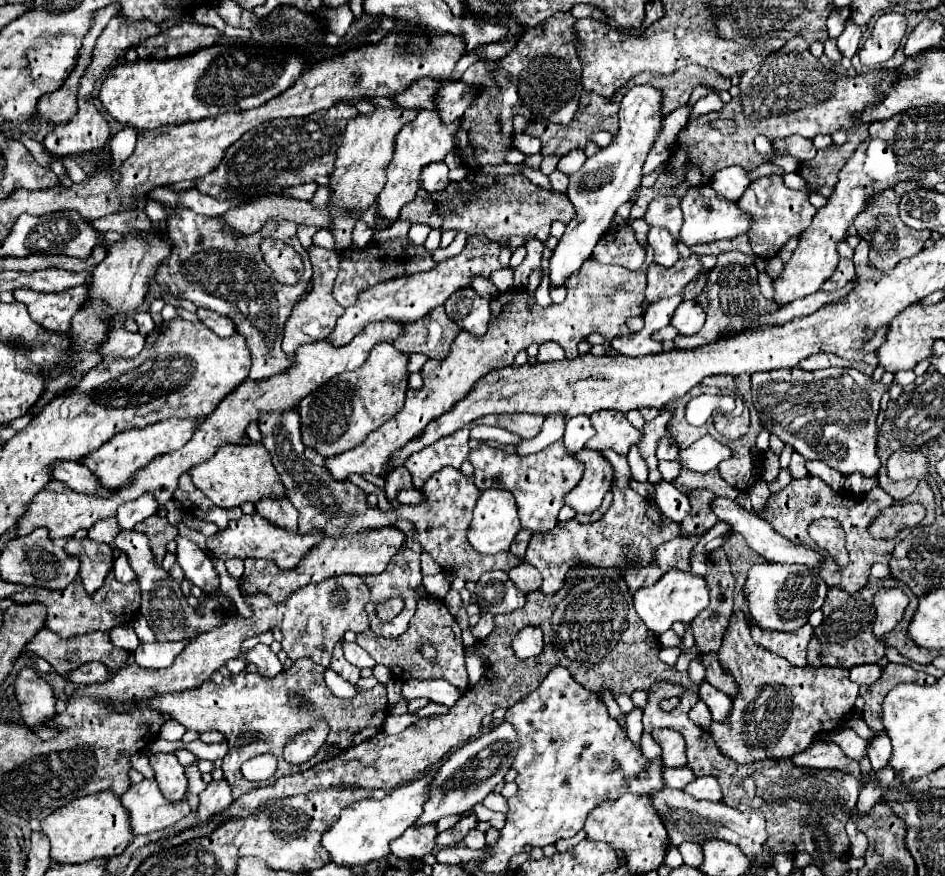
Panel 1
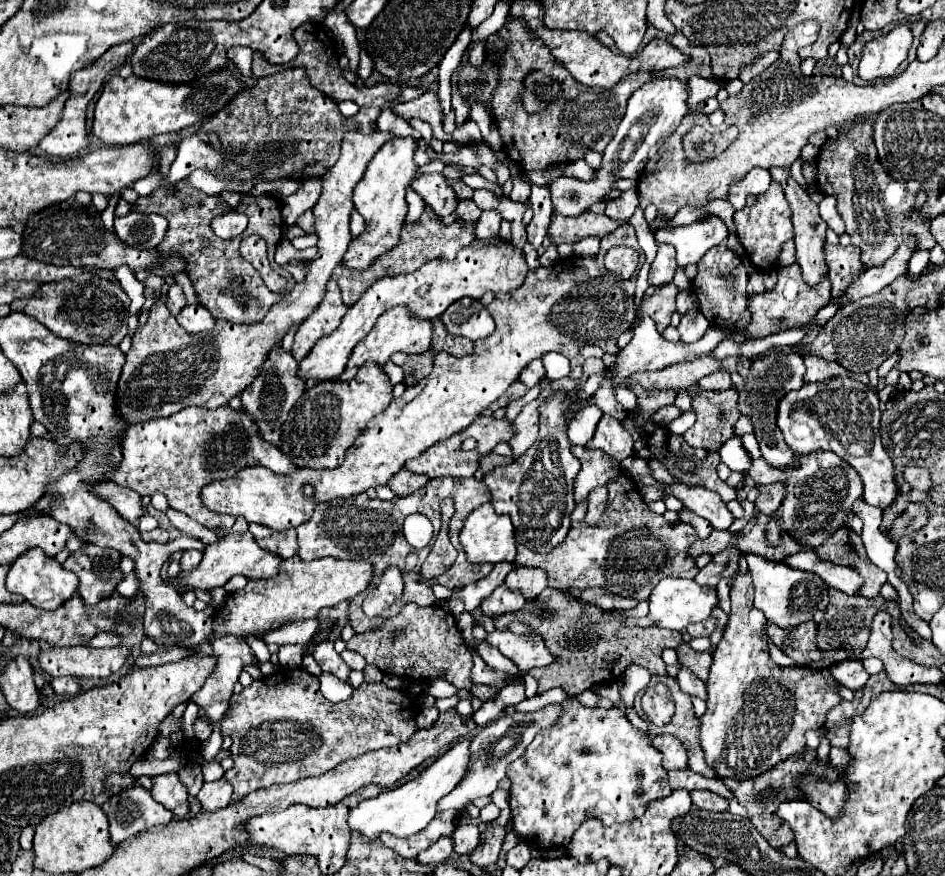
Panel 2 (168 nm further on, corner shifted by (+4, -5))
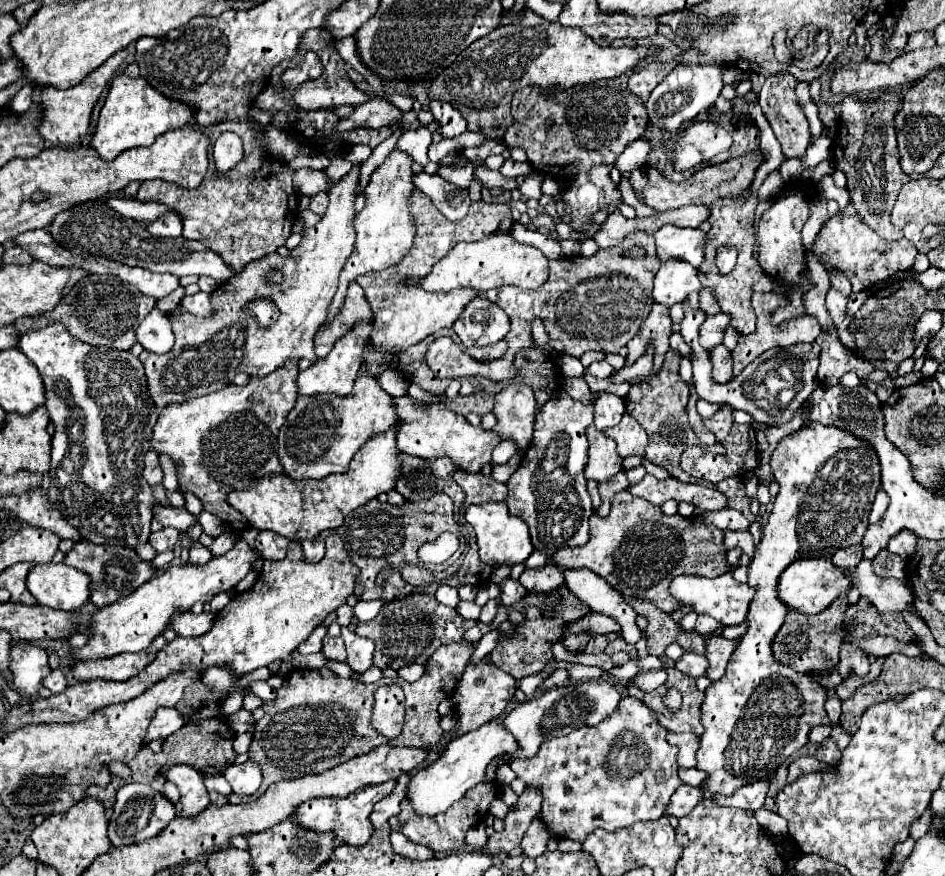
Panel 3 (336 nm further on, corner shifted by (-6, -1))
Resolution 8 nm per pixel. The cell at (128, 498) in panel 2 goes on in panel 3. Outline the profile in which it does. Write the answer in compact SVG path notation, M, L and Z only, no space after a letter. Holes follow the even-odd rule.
M155 506L155 518L169 528L175 528L179 532L187 532L191 526L197 524L197 518L191 516L185 508L173 508L173 506Z

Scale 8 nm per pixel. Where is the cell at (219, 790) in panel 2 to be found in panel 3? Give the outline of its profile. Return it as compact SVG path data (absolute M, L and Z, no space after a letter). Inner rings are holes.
M247 760L243 764L231 764L223 776L227 778L227 782L233 786L233 792L239 796L249 796L255 794L263 782L263 774L259 764Z

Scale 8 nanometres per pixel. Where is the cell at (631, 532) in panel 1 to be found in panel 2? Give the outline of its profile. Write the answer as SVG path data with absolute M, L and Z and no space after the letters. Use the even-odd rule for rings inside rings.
M617 474L607 488L611 488L611 512L607 512L599 524L573 524L565 540L549 554L531 552L527 546L519 544L515 564L543 568L547 572L549 588L555 590L585 590L601 586L613 594L637 600L647 600L653 586L665 576L695 578L699 568L691 562L691 558L687 558L687 546L691 546L697 538L695 528L681 520L667 522L661 514L653 514L643 502L639 486L625 474ZM629 488L635 488L635 492Z

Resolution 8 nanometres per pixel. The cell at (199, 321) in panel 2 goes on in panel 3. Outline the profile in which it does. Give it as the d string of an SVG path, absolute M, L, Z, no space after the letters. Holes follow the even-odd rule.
M197 292L193 296L183 296L181 298L181 306L185 310L189 310L191 314L199 316L199 318L209 318L211 316L211 302L209 302L209 294L205 292Z

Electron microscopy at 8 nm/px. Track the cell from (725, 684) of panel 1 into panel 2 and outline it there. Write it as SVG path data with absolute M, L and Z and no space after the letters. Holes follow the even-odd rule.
M681 644L677 648L677 656L679 656L681 666L689 668L697 678L707 682L709 666L711 666L711 652L695 652L687 644Z

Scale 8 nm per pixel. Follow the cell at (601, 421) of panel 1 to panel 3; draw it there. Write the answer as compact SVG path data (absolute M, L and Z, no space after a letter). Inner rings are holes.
M625 414L617 426L607 428L603 434L617 442L617 452L621 458L627 458L627 456L641 456L643 458L645 456L647 434L633 416Z

